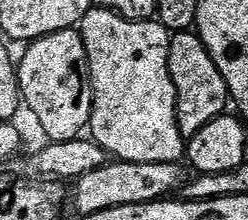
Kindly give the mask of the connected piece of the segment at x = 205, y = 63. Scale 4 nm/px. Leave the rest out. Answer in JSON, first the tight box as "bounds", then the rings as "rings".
{"bounds":[169,31,231,139],"rings":[[[177,31],[169,38],[169,70],[171,79],[175,83],[177,96],[177,122],[181,136],[188,139],[211,123],[211,119],[222,116],[225,108],[230,108],[231,98],[229,88],[219,75],[219,67],[215,67],[215,59],[201,42],[201,38],[193,31]]]}

